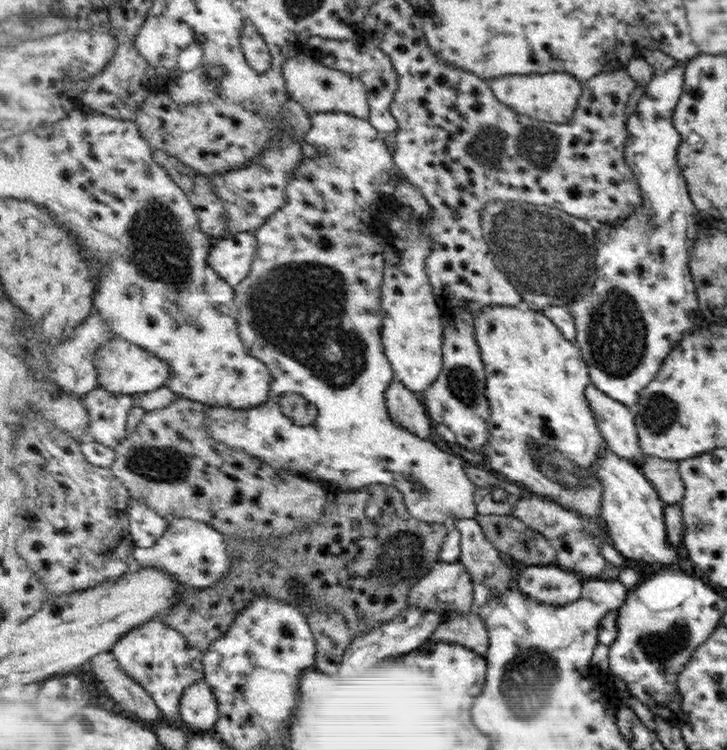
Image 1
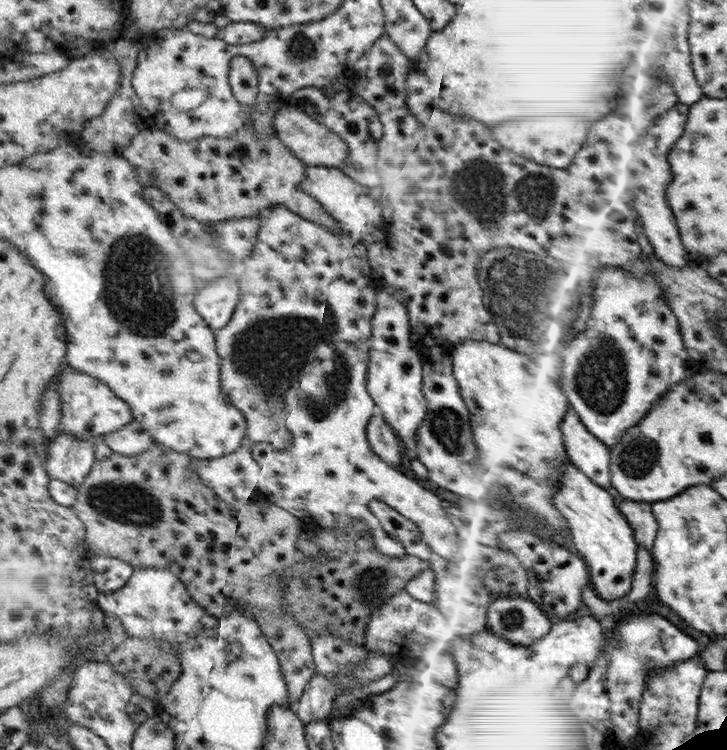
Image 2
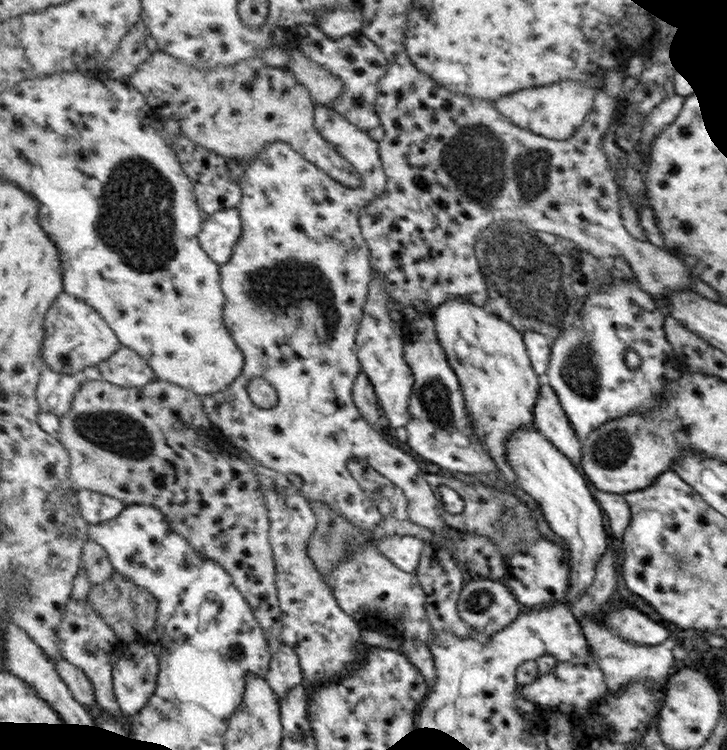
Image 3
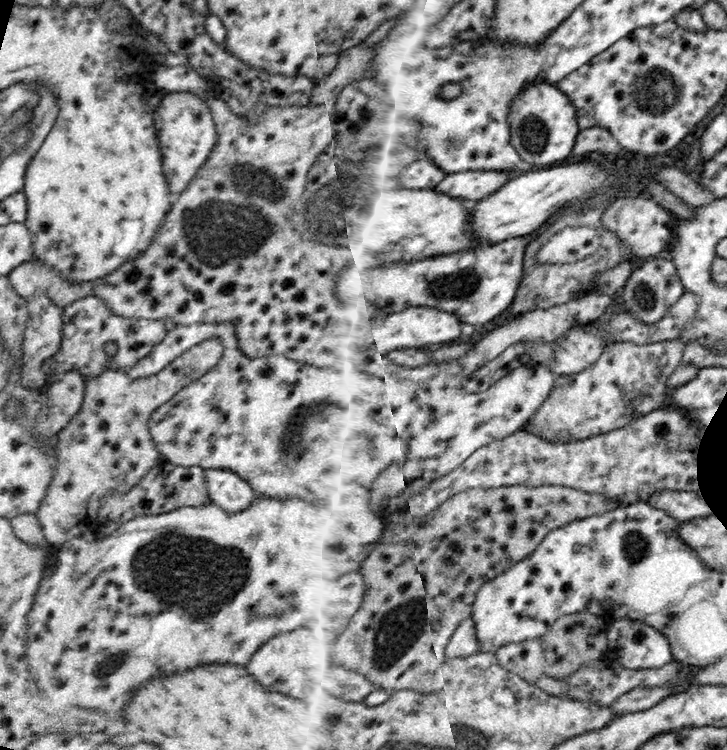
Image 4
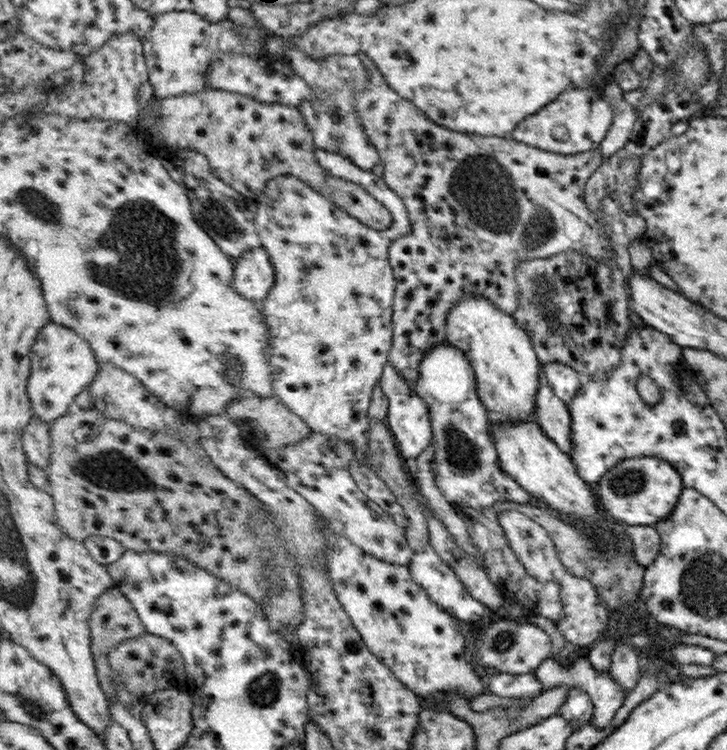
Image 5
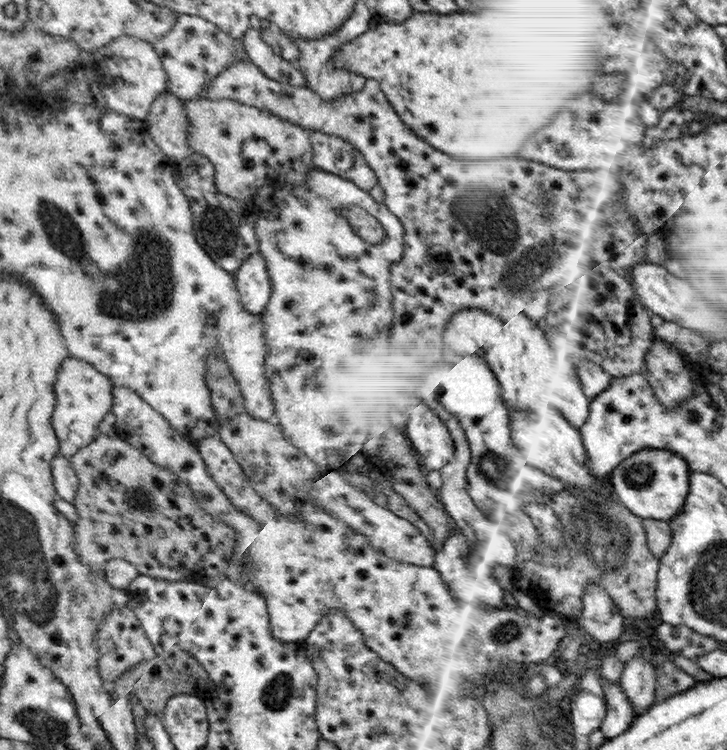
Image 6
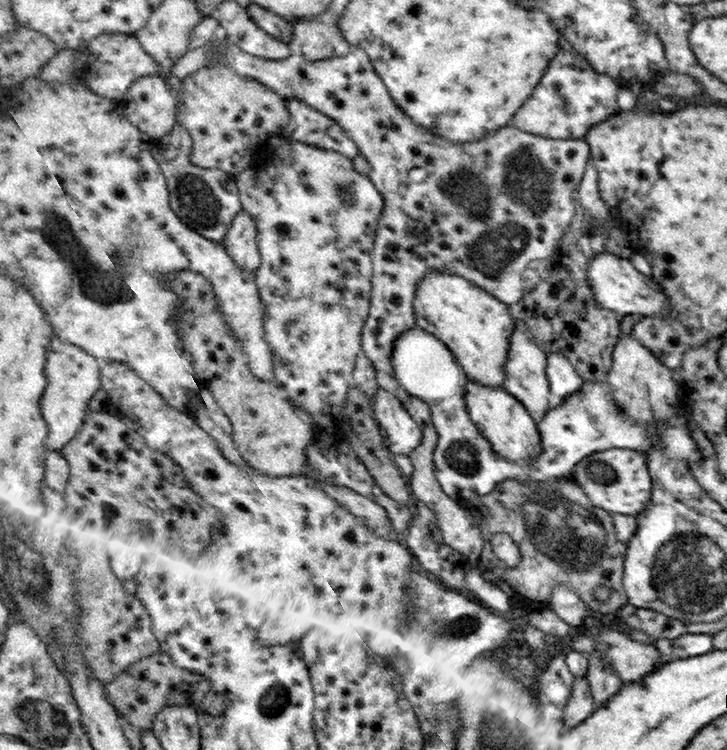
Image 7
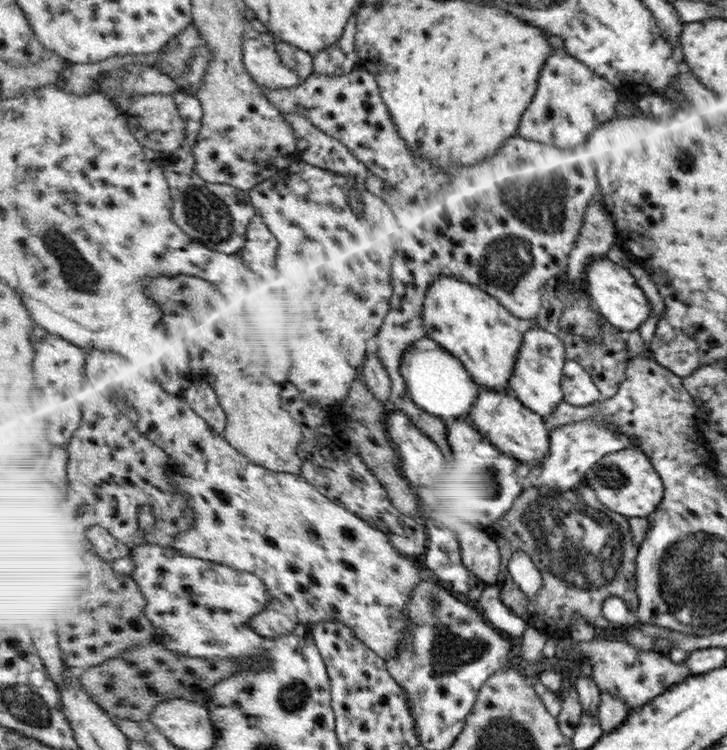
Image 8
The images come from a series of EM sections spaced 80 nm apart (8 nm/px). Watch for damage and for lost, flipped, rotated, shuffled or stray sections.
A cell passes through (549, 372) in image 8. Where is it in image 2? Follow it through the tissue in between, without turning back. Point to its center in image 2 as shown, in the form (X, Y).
(592, 456)

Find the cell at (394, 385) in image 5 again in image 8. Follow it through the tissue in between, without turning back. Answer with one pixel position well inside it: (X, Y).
(425, 462)

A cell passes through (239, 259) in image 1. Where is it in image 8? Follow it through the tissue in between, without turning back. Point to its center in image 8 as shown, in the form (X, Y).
(260, 254)

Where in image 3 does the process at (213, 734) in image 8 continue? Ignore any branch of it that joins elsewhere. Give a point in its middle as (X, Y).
(137, 673)

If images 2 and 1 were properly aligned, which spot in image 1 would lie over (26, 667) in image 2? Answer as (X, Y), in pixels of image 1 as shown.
(70, 631)

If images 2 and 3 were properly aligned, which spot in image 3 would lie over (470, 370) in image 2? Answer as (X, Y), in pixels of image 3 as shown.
(456, 338)

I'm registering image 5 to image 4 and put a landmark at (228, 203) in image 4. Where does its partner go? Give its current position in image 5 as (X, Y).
(514, 186)

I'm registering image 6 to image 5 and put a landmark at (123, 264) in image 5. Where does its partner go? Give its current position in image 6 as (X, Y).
(135, 292)

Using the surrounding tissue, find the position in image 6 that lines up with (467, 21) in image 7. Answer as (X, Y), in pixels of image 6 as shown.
(475, 49)

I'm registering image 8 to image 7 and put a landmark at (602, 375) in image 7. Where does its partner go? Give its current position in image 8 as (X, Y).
(613, 383)

